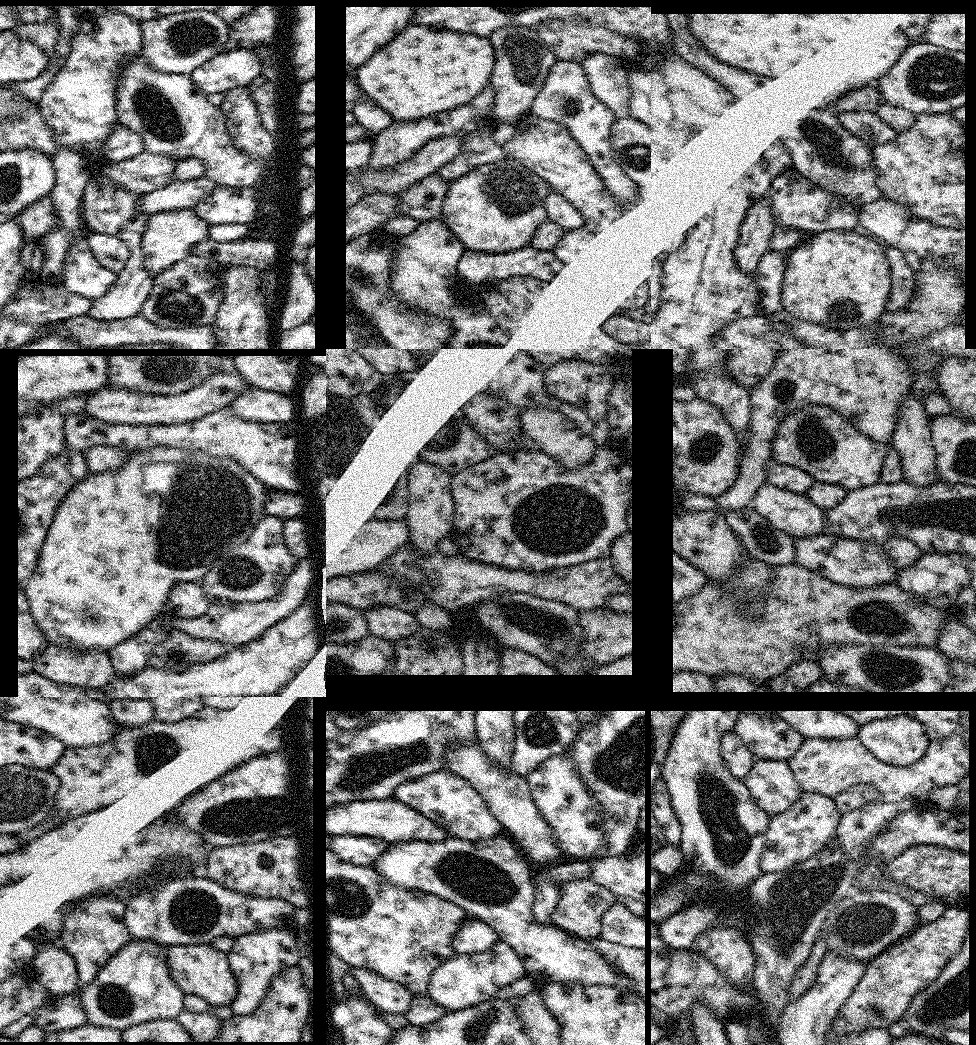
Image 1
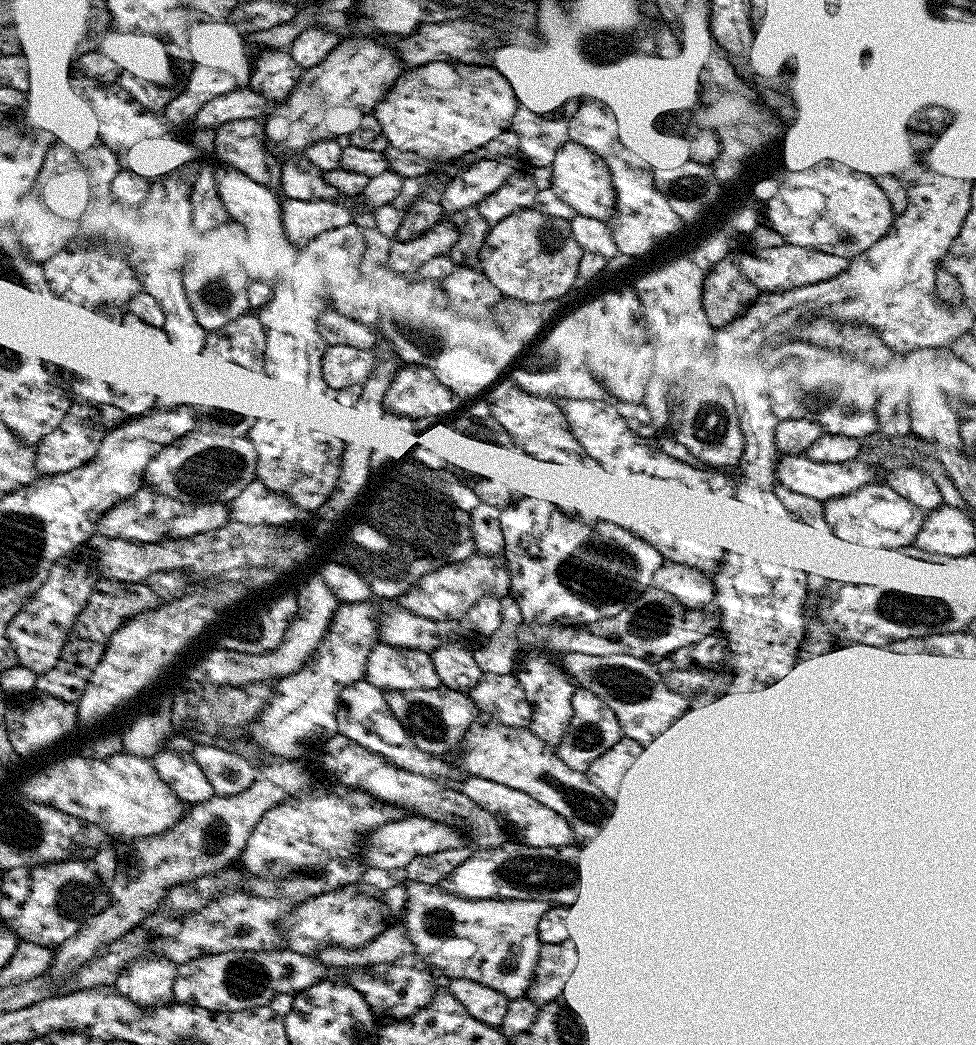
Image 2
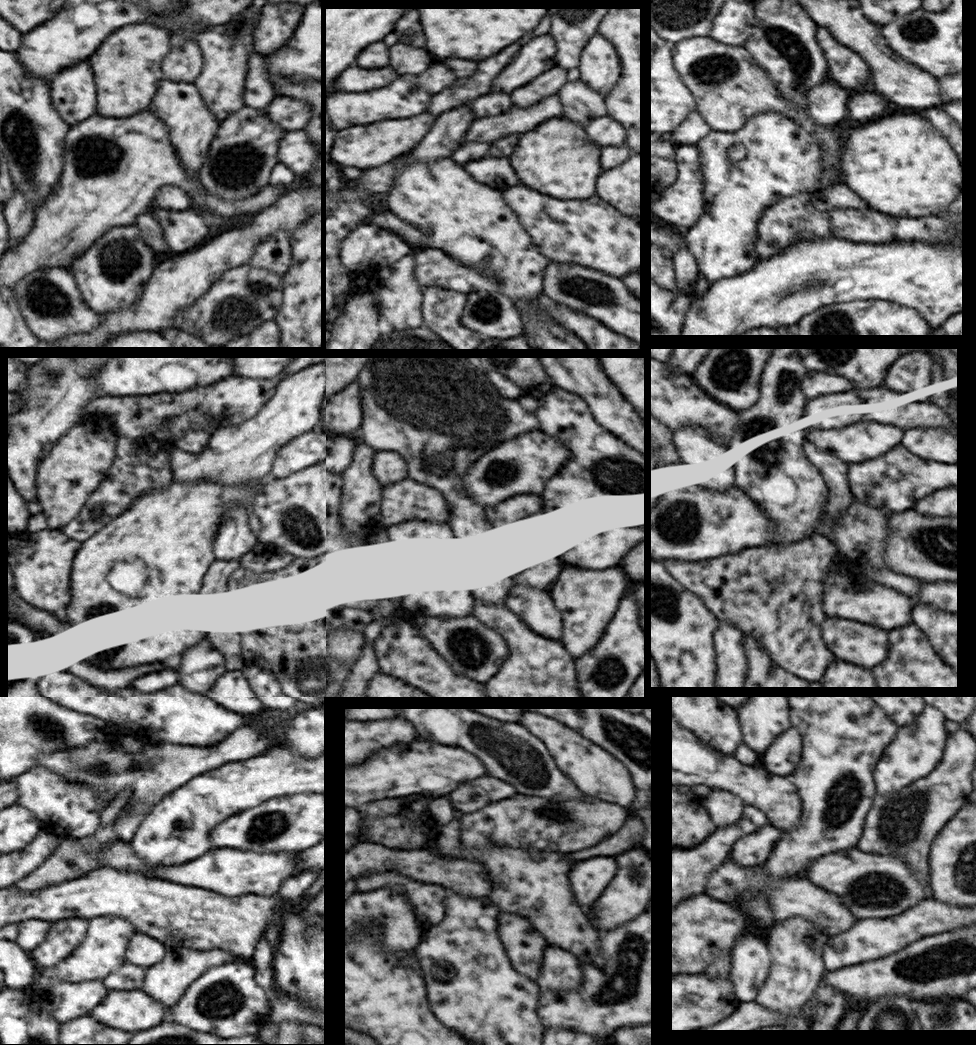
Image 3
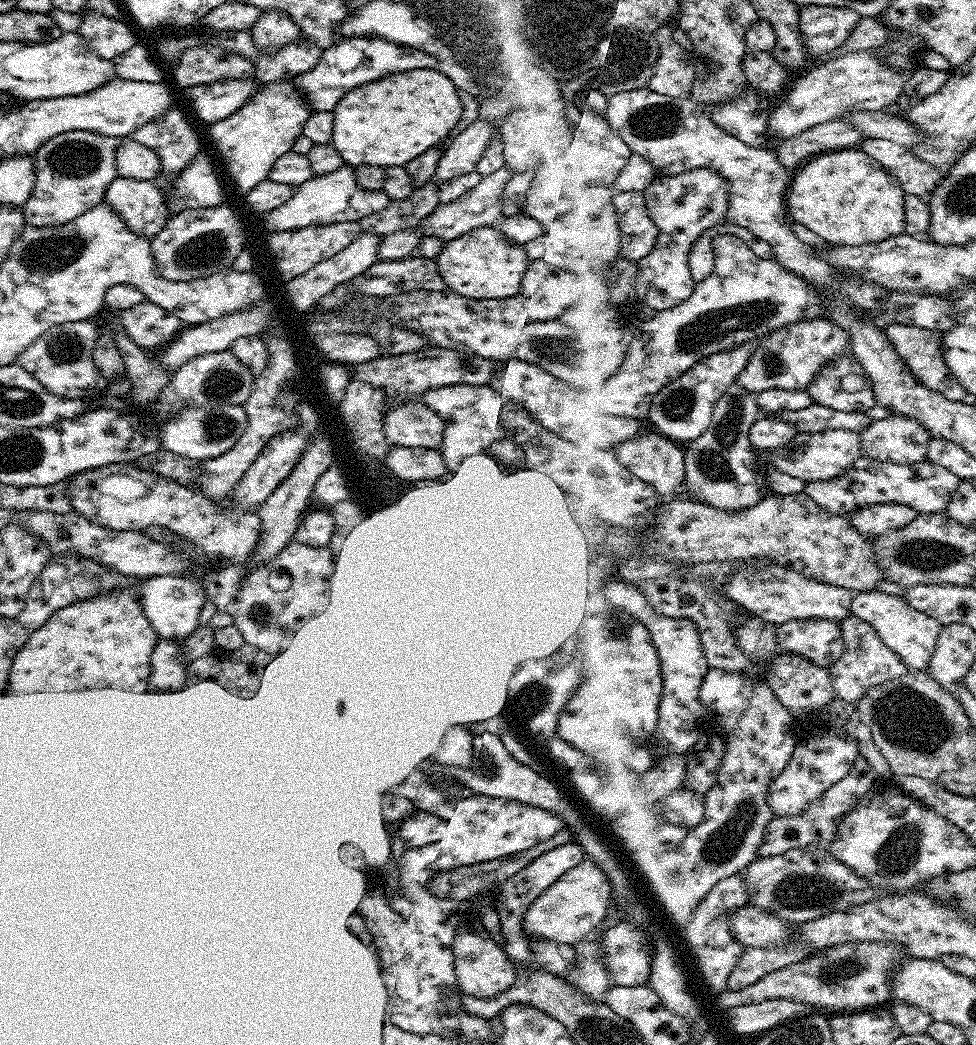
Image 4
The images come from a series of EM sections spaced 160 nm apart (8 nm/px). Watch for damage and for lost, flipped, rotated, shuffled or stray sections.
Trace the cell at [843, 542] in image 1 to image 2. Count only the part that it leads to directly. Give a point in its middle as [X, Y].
[875, 518]

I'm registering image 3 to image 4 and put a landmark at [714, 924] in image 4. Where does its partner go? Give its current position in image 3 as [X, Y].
[811, 913]

